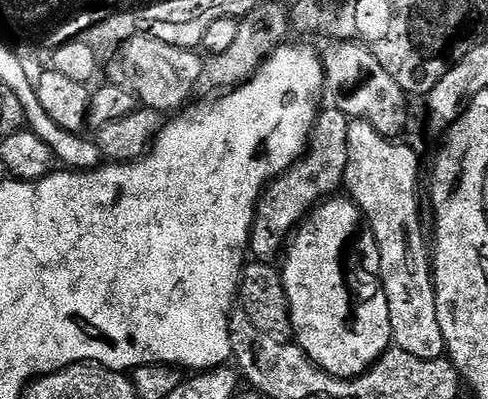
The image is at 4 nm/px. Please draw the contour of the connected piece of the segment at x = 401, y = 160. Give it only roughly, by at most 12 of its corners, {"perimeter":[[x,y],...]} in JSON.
{"perimeter":[[348,129],[345,191],[381,253],[394,346],[444,358],[419,155]]}

